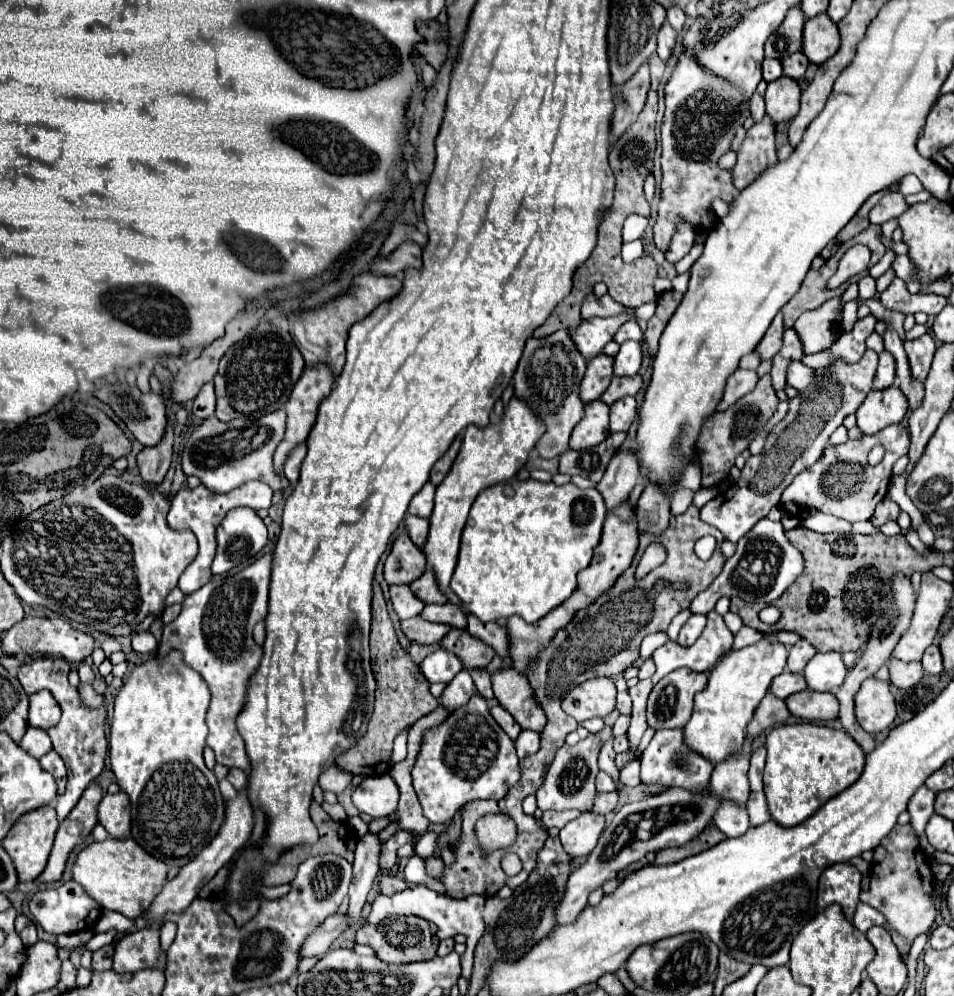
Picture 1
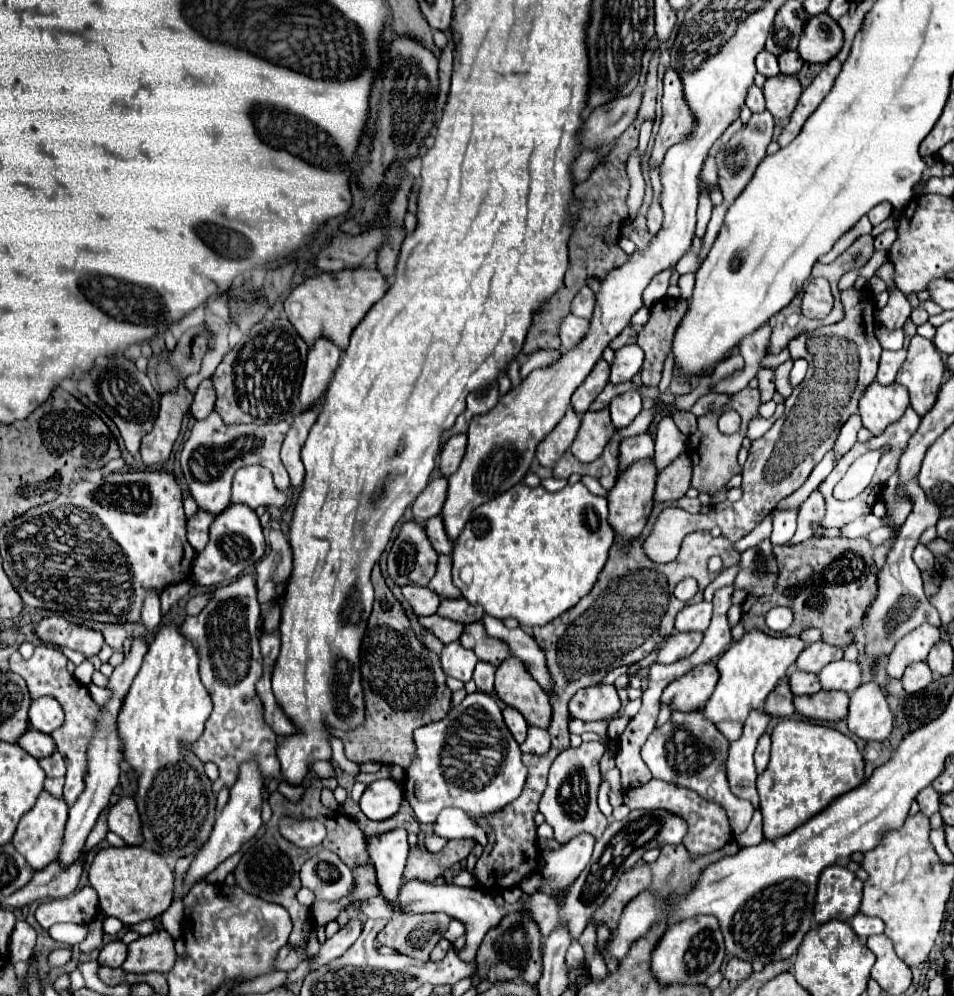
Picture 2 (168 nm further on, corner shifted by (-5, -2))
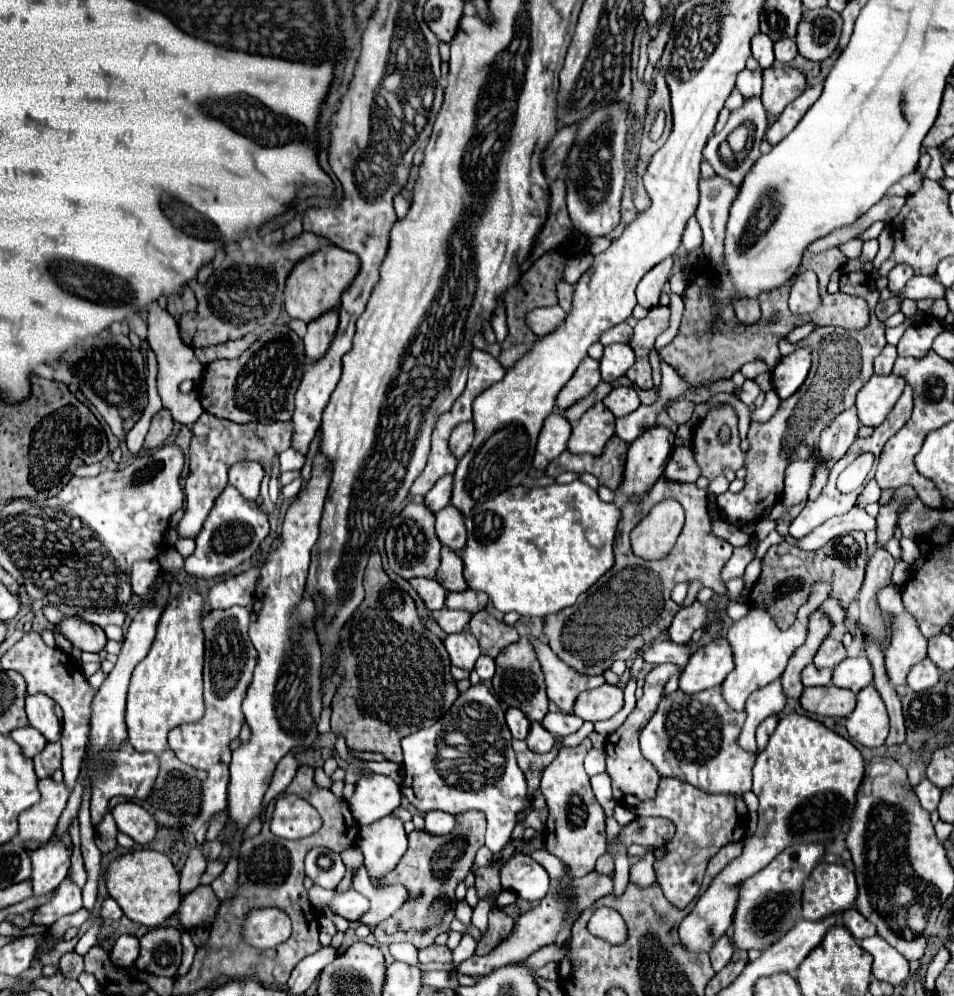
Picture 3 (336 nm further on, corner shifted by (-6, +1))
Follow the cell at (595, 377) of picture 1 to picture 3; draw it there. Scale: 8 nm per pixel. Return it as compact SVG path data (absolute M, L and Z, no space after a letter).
M589 356L583 358L583 362L577 366L575 374L569 378L569 382L557 394L557 408L567 410L569 406L575 404L575 400L585 398L589 392L593 392L593 388L599 382L601 382L601 378L599 378L597 360L593 360Z

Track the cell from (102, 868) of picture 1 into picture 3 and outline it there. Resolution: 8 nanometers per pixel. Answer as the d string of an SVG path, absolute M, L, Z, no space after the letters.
M135 850L117 858L107 870L107 890L109 896L121 906L123 914L147 928L161 926L169 916L173 916L181 904L179 892L179 872L173 868L165 854L155 850Z

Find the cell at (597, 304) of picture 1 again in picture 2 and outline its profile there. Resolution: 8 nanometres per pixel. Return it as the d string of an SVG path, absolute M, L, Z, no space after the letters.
M582 287L578 291L578 297L574 297L572 301L572 315L590 319L592 313L594 313L594 291L590 287Z

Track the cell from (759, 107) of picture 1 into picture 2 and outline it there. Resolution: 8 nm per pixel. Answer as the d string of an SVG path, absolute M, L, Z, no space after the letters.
M756 85L750 87L750 93L748 93L748 97L746 97L746 105L748 105L748 109L750 109L752 113L762 113L762 111L766 111L766 101L764 101L762 89L758 89Z

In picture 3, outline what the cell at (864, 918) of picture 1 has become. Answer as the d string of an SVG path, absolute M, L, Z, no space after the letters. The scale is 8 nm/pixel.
M855 908L845 910L843 916L841 916L841 922L843 922L843 926L853 934L855 940L863 940L863 938L867 938L867 936L875 936L875 934L877 934L875 926L873 926L867 918L863 918Z

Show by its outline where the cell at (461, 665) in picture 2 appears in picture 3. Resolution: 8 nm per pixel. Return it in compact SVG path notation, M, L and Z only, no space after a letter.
M463 630L463 632L457 632L457 634L449 634L445 638L445 646L447 646L449 658L451 658L451 662L455 666L465 668L465 670L473 670L473 664L477 662L481 652L479 652L477 638L469 630Z

